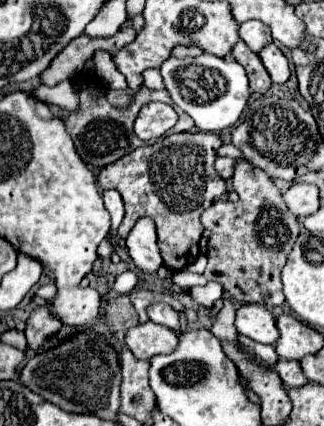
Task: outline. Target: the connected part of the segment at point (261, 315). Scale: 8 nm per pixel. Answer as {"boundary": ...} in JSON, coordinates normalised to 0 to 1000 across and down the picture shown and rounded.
{"boundary":[[[747,716],[728,730],[722,763],[735,782],[815,810],[846,810],[864,791],[846,739],[809,716]]]}

